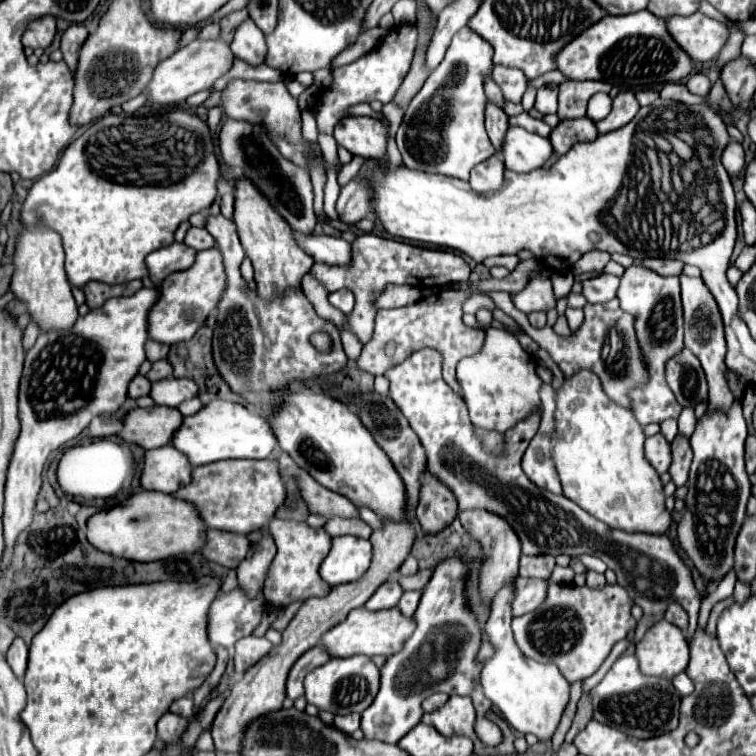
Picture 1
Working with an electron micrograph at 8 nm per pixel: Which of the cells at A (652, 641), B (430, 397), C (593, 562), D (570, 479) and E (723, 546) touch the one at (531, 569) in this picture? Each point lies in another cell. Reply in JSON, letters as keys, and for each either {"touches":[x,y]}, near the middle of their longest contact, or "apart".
{"A":"apart","B":{"touches":[538,554]},"C":"apart","D":"apart","E":"apart"}

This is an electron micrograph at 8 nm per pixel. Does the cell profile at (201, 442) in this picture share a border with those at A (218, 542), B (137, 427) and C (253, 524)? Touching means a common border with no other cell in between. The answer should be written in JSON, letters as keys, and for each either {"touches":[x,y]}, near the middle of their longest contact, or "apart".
{"A":"apart","B":{"touches":[177,430]},"C":{"touches":[233,458]}}

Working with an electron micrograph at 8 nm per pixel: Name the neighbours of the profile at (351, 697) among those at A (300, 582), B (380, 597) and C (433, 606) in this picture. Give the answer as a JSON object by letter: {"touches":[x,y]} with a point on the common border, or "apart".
{"A":"apart","B":"apart","C":{"touches":[377,692]}}

